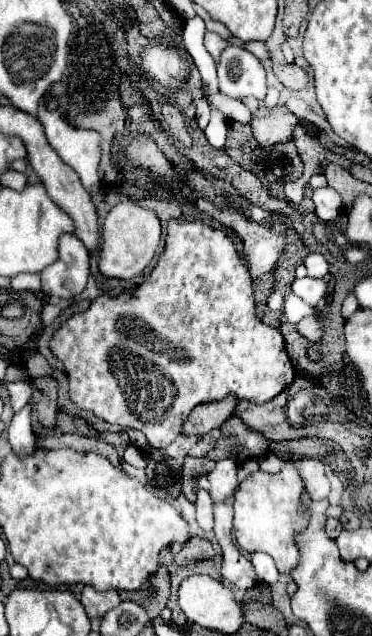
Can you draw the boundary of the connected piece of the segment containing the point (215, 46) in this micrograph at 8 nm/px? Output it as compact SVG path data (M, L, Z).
M207 32L207 34L205 34L205 48L207 48L209 54L213 56L215 64L219 64L219 56L221 56L221 52L223 52L227 46L229 46L229 44L227 44L221 36L217 36L217 34L213 34L213 32Z

